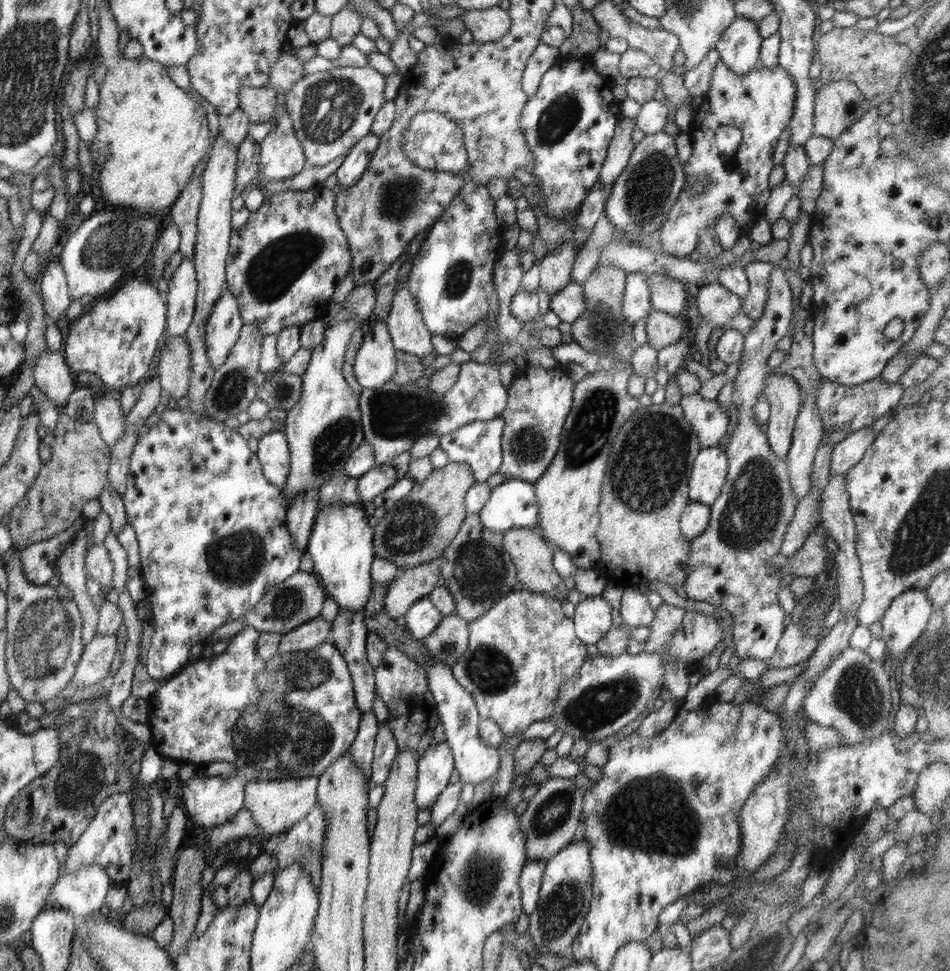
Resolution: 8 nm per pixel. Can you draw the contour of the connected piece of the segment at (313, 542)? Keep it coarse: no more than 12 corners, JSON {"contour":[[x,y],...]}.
{"contour":[[362,504],[322,507],[305,553],[340,609],[364,608],[374,527]]}

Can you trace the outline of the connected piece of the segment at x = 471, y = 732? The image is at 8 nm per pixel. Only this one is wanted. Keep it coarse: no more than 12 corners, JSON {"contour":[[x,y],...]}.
{"contour":[[436,659],[419,664],[466,784],[502,758],[479,733],[475,700]]}

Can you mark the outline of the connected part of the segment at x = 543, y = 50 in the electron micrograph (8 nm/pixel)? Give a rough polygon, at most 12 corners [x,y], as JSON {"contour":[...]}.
{"contour":[[543,42],[534,48],[521,80],[528,97],[561,56]]}

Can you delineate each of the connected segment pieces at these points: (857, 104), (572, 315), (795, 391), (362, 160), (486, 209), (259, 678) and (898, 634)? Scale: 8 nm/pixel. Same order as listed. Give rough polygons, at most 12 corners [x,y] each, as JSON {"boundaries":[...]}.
{"boundaries":[[[849,80],[818,85],[813,136],[838,138],[871,105]],[[570,281],[549,300],[561,322],[585,311],[582,284]],[[770,373],[768,444],[785,458],[803,404],[790,375]],[[372,132],[360,139],[336,170],[338,184],[354,186],[378,148]],[[467,185],[406,284],[432,335],[496,322],[506,250],[486,185]],[[245,626],[148,701],[151,748],[319,777],[361,710],[329,641]],[[925,589],[897,596],[879,620],[886,663],[898,668],[934,609]]]}

